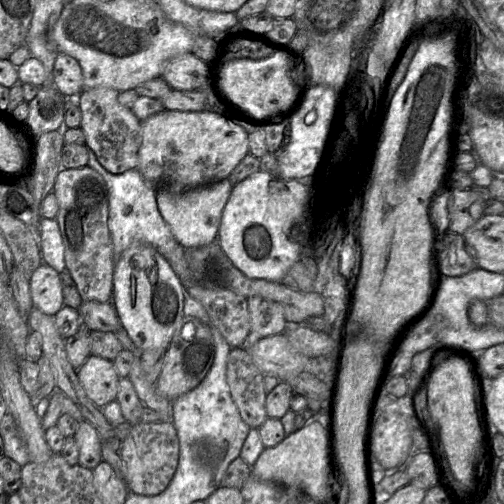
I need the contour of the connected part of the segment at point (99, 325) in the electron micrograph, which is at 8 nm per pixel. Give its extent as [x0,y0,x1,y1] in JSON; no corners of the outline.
[78,301,120,333]

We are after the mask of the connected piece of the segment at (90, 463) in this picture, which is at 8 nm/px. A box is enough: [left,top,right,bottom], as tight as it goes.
[74,420,102,470]

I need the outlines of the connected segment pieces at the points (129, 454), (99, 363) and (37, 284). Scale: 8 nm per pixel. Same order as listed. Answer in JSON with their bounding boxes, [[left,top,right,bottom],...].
[[121,421,179,496],[77,355,120,408],[29,263,64,317]]

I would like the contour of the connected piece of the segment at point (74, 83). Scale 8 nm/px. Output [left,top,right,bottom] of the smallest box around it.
[53,53,83,99]

